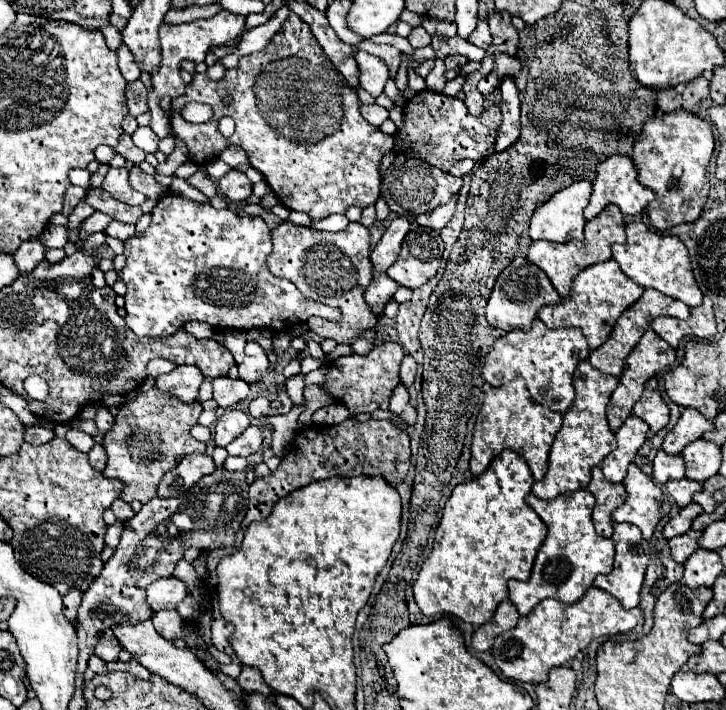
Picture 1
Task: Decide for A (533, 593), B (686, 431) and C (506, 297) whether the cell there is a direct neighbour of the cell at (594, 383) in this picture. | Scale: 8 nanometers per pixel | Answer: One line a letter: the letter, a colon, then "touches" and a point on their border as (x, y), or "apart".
A: touches (556, 495)
B: apart
C: apart

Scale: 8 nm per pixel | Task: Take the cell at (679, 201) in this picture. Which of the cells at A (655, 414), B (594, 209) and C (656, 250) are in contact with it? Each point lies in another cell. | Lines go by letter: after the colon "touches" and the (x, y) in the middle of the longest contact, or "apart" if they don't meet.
A: apart
B: touches (642, 183)
C: touches (657, 230)

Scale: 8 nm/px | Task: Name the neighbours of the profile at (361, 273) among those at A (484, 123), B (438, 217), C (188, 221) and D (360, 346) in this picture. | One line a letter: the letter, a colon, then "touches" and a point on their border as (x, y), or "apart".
A: apart
B: apart
C: touches (299, 289)
D: touches (362, 333)

